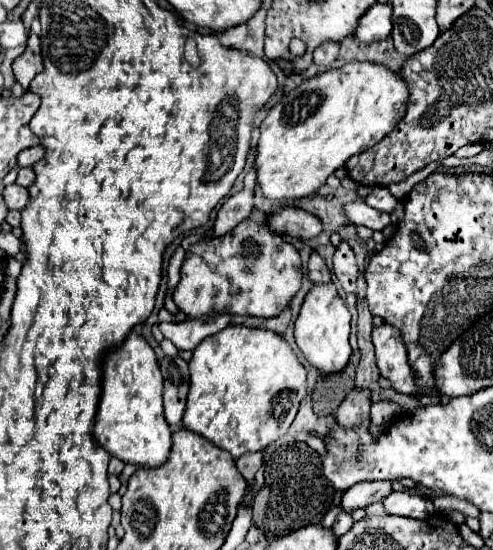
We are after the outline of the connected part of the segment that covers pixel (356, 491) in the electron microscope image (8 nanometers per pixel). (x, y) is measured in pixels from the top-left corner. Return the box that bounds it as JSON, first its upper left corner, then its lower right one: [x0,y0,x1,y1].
[341,480,393,512]

